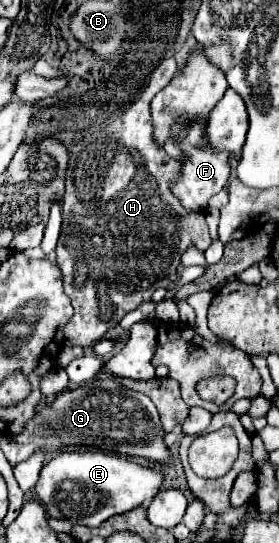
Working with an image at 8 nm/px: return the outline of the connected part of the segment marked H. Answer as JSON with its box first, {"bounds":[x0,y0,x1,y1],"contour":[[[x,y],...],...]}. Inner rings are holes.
{"bounds":[57,58,211,347],"contour":[[[165,58],[153,71],[149,85],[141,97],[129,105],[119,119],[103,125],[91,135],[85,135],[69,157],[65,171],[65,197],[63,197],[63,227],[57,243],[57,265],[63,271],[65,293],[75,307],[73,319],[65,325],[65,343],[79,347],[93,347],[103,335],[119,325],[119,321],[139,307],[143,301],[151,301],[153,291],[167,289],[177,279],[177,265],[181,253],[189,243],[195,243],[201,251],[211,245],[209,227],[205,215],[187,213],[181,201],[169,191],[171,181],[179,175],[181,163],[171,159],[163,147],[153,141],[153,121],[149,113],[149,101],[161,91],[177,73],[175,59]]]}

